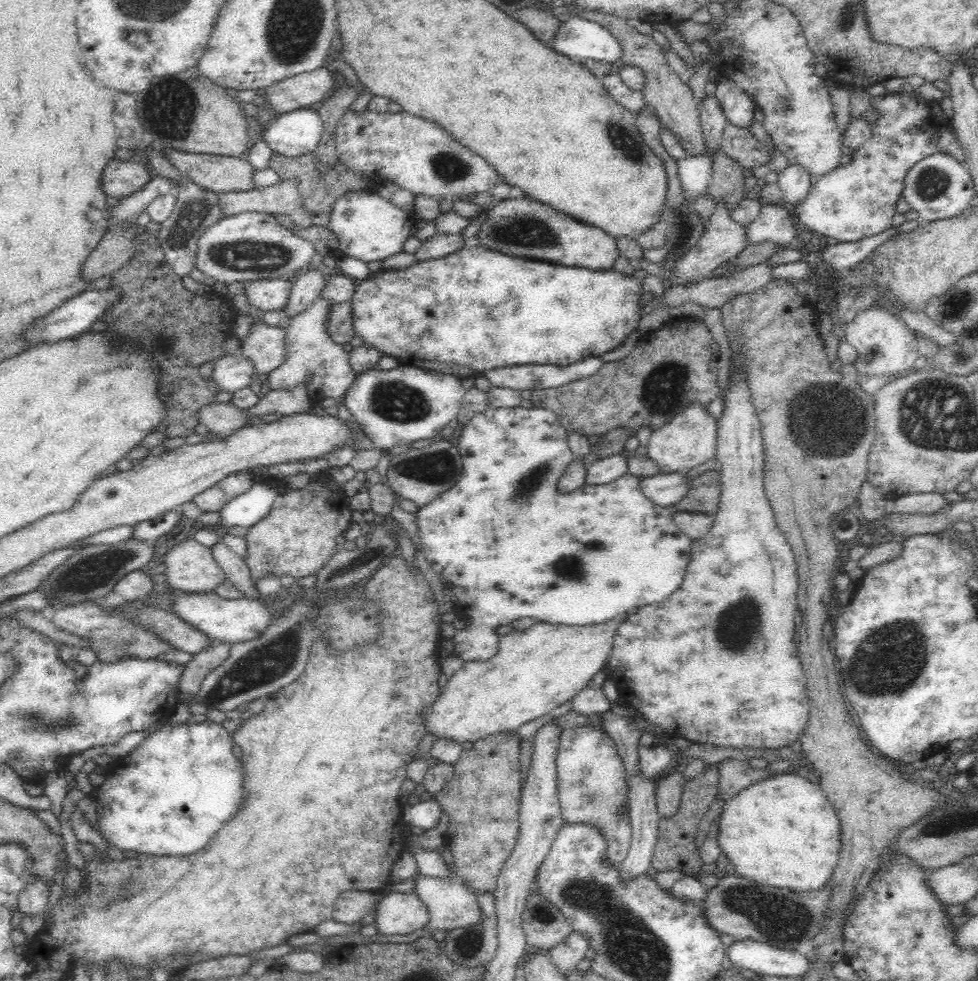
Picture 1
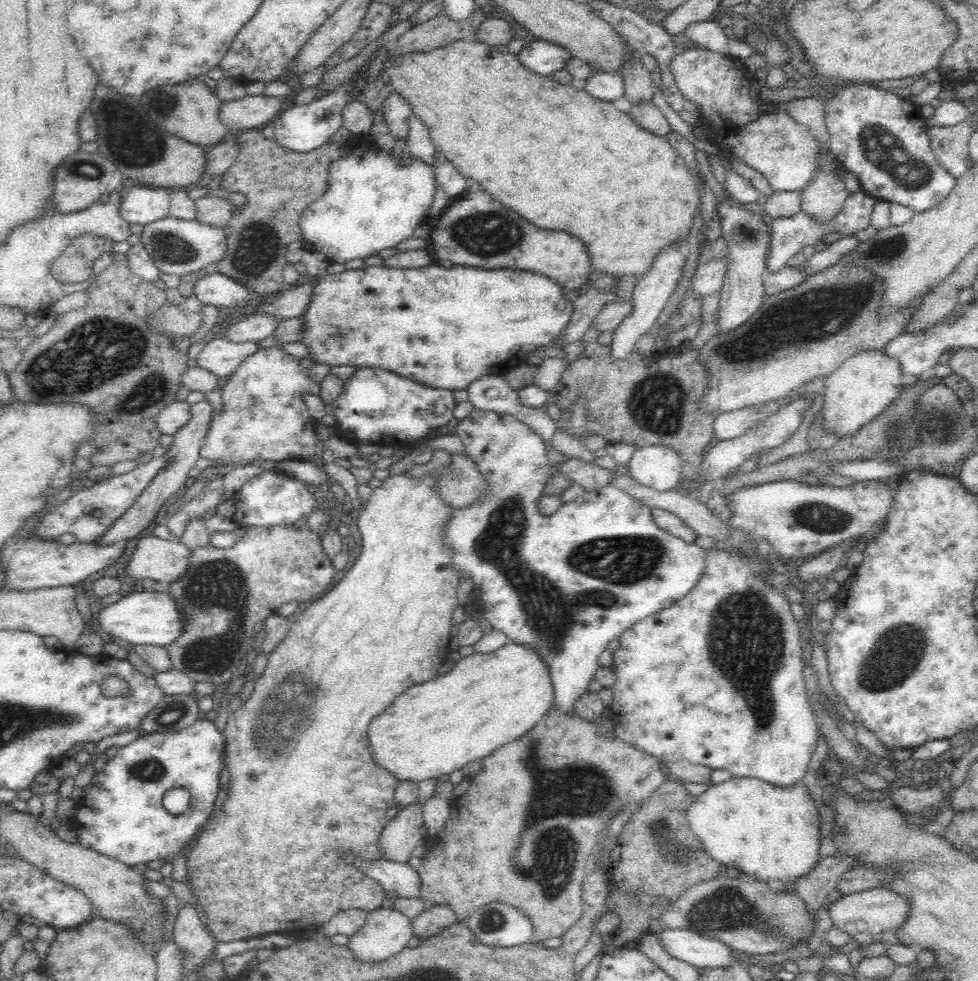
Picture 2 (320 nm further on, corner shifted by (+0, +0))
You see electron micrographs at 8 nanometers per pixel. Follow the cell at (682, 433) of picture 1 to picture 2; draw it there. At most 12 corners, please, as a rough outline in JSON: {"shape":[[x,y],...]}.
{"shape":[[637,448],[625,464],[636,482],[660,492],[679,484],[677,450]]}

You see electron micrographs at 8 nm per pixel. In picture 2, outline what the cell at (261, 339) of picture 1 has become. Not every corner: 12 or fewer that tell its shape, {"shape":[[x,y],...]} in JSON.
{"shape":[[217,337],[191,363],[221,377],[260,349]]}

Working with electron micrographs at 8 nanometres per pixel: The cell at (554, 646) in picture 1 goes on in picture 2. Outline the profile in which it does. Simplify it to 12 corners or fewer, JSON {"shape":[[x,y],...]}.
{"shape":[[536,648],[472,652],[368,728],[398,781],[438,780],[554,706]]}

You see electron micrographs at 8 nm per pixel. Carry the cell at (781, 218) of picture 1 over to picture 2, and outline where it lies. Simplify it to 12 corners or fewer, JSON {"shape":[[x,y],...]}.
{"shape":[[727,256],[699,265],[689,290],[702,299],[721,293]]}

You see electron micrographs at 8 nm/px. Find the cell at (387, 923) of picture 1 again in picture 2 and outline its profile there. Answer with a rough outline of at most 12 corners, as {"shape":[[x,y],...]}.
{"shape":[[380,907],[347,947],[360,962],[404,950],[412,936],[407,916]]}

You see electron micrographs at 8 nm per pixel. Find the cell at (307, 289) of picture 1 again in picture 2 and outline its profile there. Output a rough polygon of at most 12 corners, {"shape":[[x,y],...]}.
{"shape":[[251,315],[228,325],[224,337],[258,343],[282,318]]}

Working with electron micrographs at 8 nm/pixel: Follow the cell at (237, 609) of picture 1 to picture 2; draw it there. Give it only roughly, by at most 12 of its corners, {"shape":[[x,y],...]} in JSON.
{"shape":[[134,592],[98,612],[102,632],[167,647],[183,629],[166,592]]}

